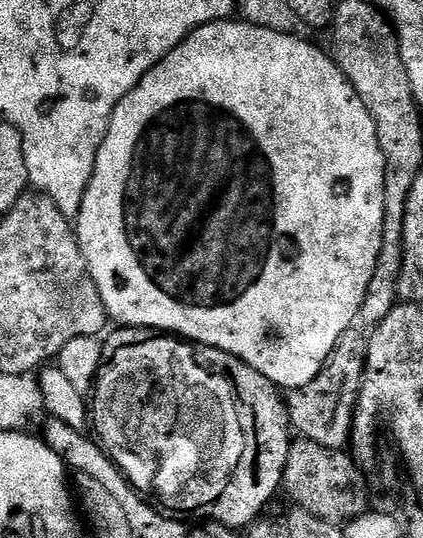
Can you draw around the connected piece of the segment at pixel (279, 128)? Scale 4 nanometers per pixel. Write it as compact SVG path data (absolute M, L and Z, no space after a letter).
M235 18L218 20L215 24L202 24L195 31L188 32L187 37L160 64L154 64L143 75L138 86L129 94L125 94L125 98L121 98L121 102L113 110L111 120L107 124L107 133L97 150L95 169L91 180L87 183L86 190L83 191L83 201L77 213L79 221L74 221L73 224L75 238L79 242L79 253L83 255L85 271L99 301L103 303L108 317L114 323L116 320L117 323L128 324L131 328L155 328L151 330L227 352L248 364L253 370L257 370L265 378L269 378L269 382L273 382L280 390L286 390L286 388L306 389L307 385L317 378L319 371L327 365L327 359L331 356L333 346L337 346L337 338L341 338L341 334L352 331L357 318L357 310L361 310L361 302L365 302L369 282L373 278L375 267L379 264L379 248L383 245L383 179L387 177L387 161L374 136L374 128L365 106L355 97L355 92L350 88L349 82L343 77L341 70L330 55L324 49L322 52L321 49L314 48L313 45L306 44L305 41L299 39L298 35L289 36L284 32L265 30L261 26L253 26Z

